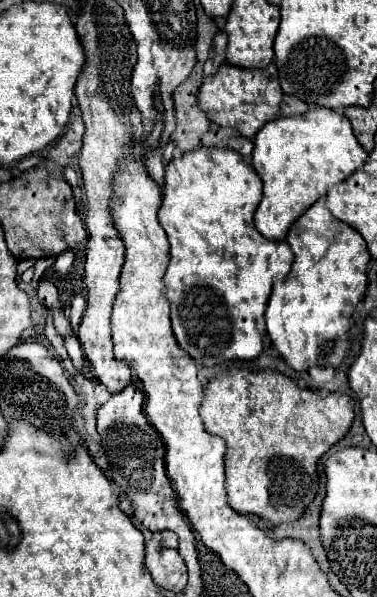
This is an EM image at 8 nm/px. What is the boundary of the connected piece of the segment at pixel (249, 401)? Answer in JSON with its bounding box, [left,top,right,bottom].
[201,370,355,526]

